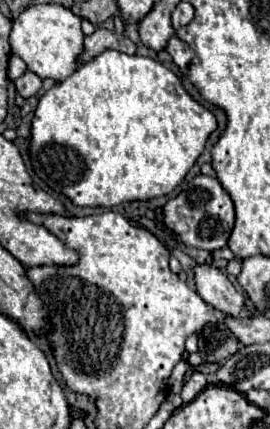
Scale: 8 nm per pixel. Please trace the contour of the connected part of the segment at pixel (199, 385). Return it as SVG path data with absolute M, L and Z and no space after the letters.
M193 372L191 378L185 382L185 386L183 386L183 390L181 390L183 404L189 404L205 386L207 386L207 376L201 374L201 372Z

